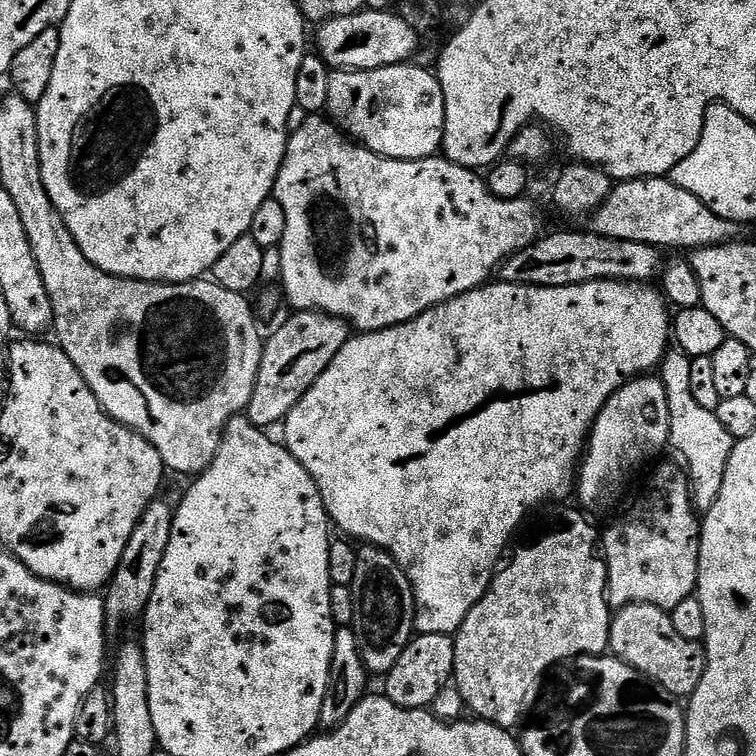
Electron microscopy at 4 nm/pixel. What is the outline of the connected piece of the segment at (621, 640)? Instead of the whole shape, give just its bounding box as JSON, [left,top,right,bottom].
[608,604,706,698]

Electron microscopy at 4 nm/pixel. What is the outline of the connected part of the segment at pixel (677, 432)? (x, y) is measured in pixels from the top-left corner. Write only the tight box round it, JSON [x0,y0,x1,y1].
[662,350,734,489]

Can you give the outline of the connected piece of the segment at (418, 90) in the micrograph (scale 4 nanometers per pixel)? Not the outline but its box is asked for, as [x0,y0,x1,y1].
[327,62,444,160]

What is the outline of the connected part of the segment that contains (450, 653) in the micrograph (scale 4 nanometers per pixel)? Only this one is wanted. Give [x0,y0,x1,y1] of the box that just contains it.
[383,634,455,709]

